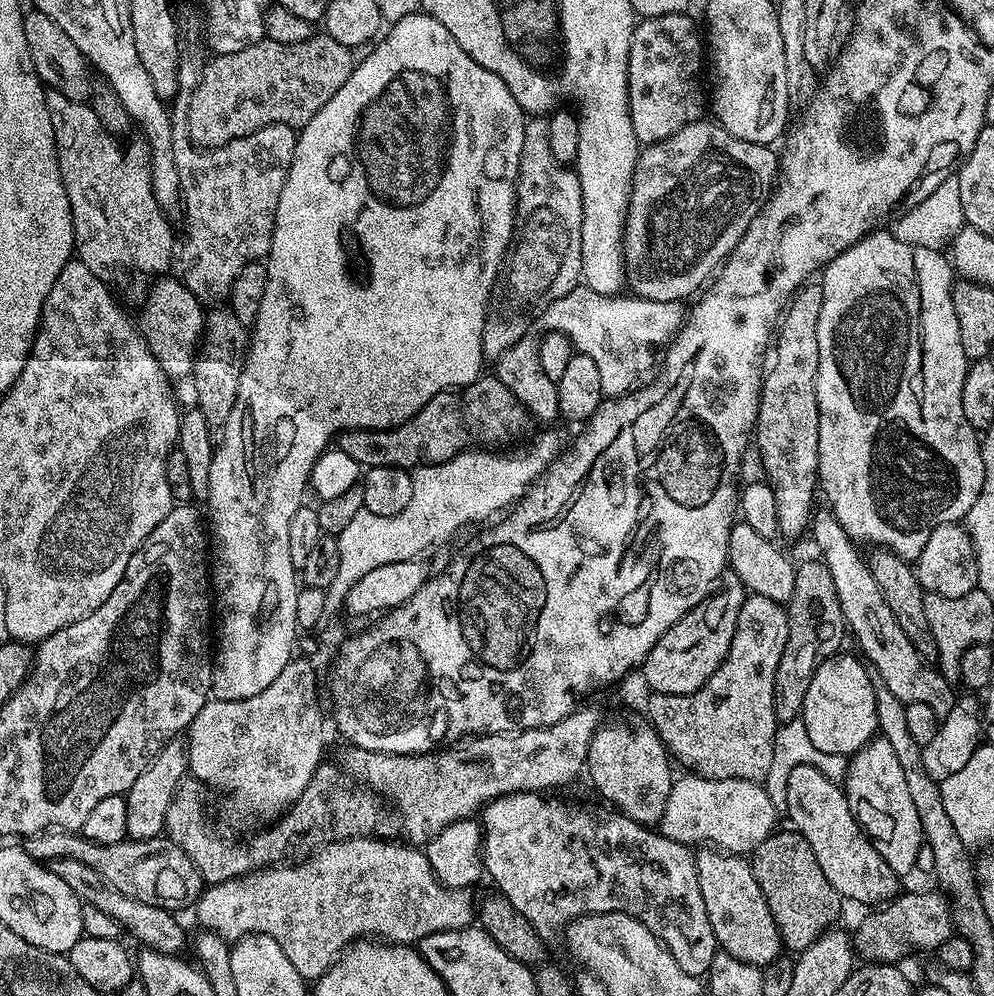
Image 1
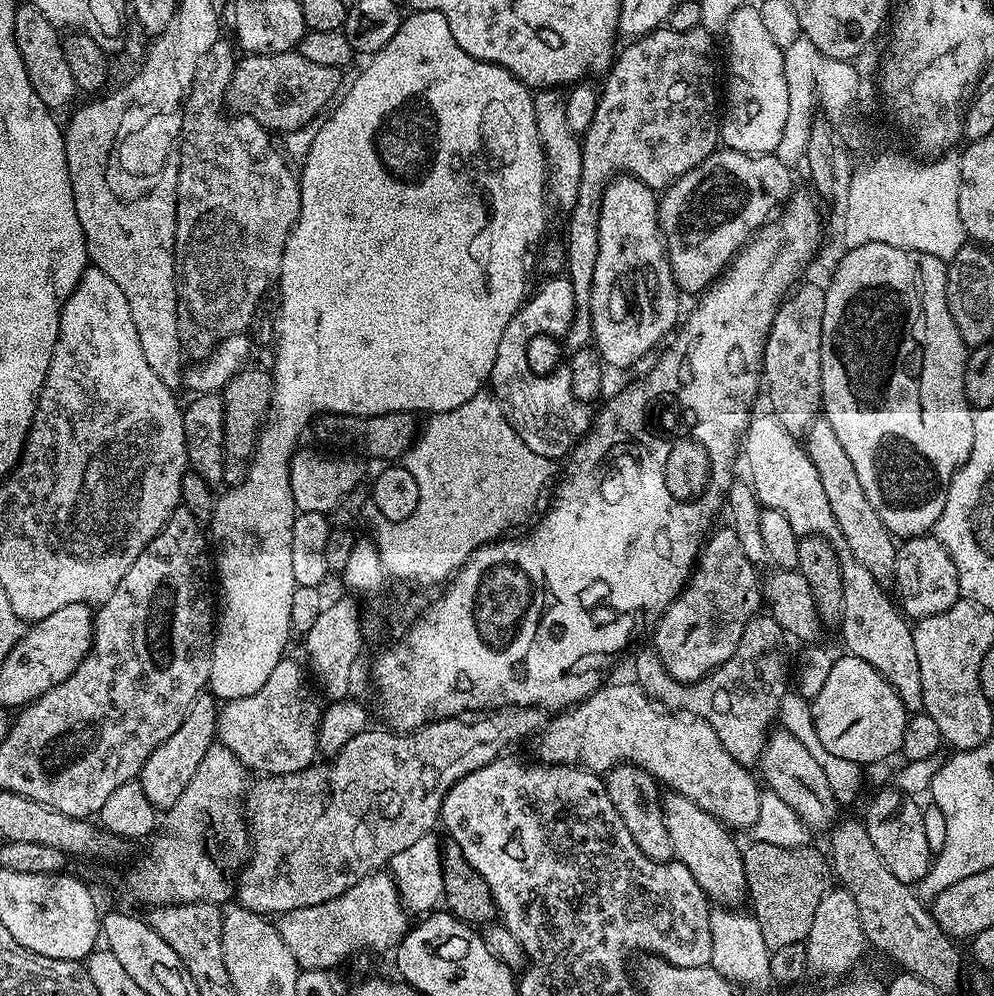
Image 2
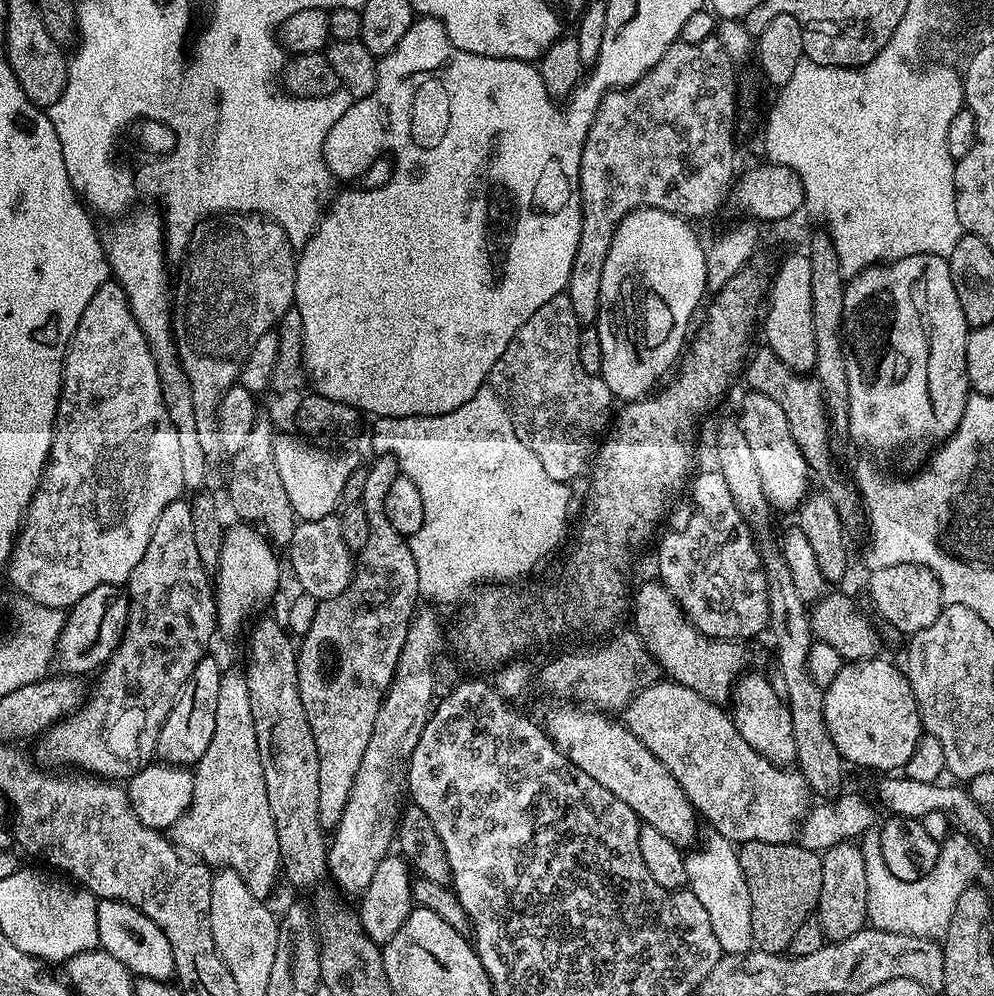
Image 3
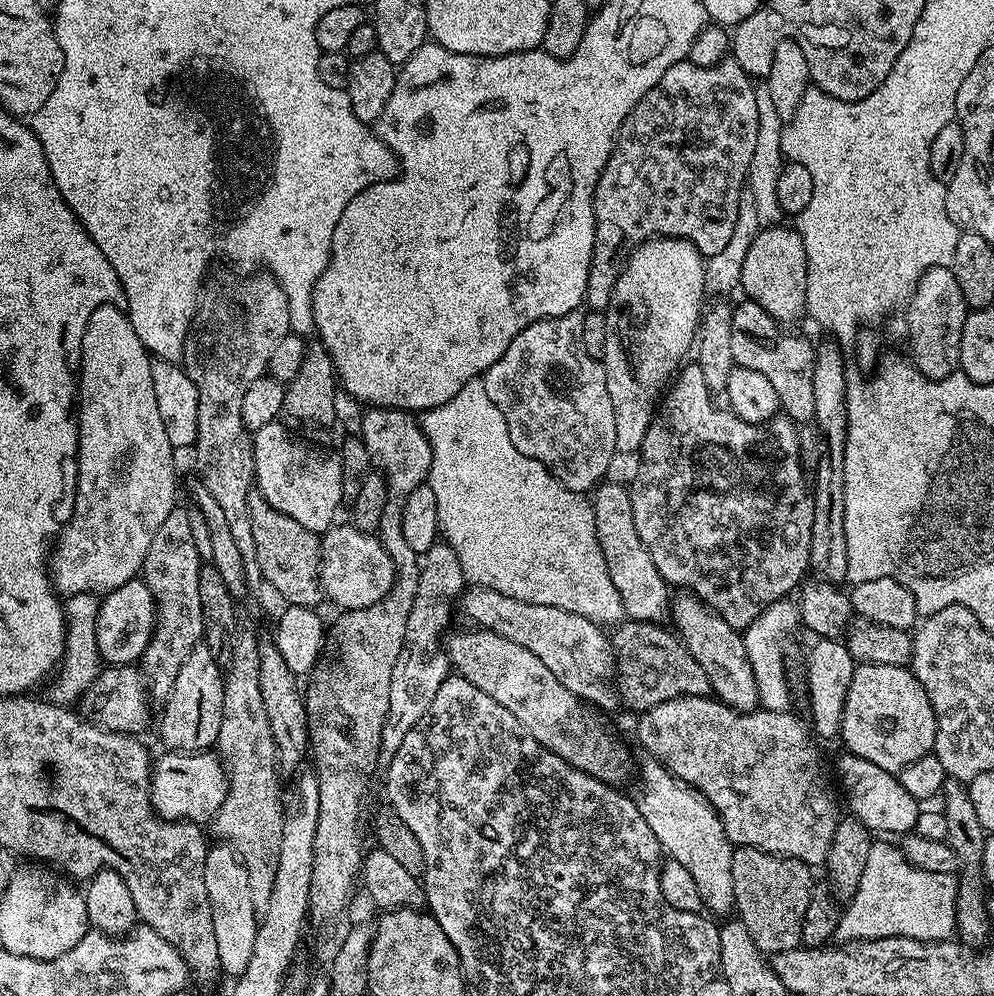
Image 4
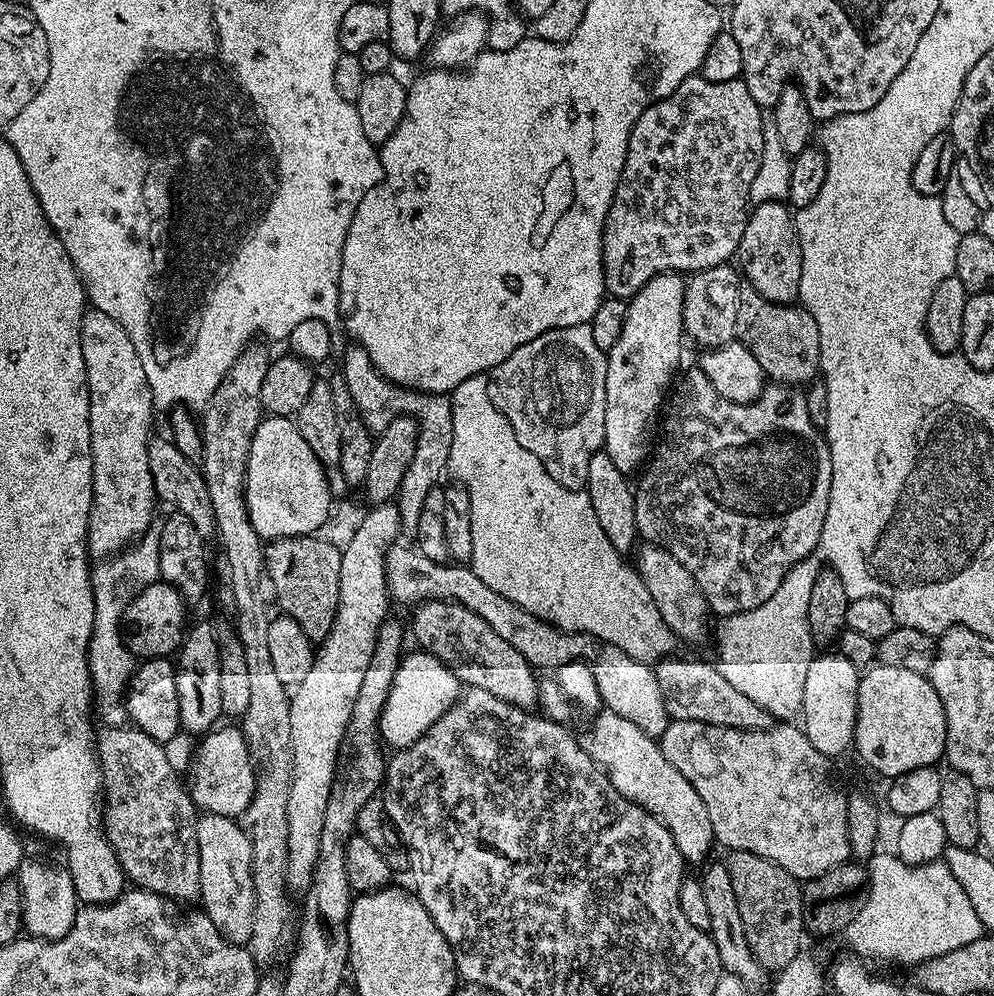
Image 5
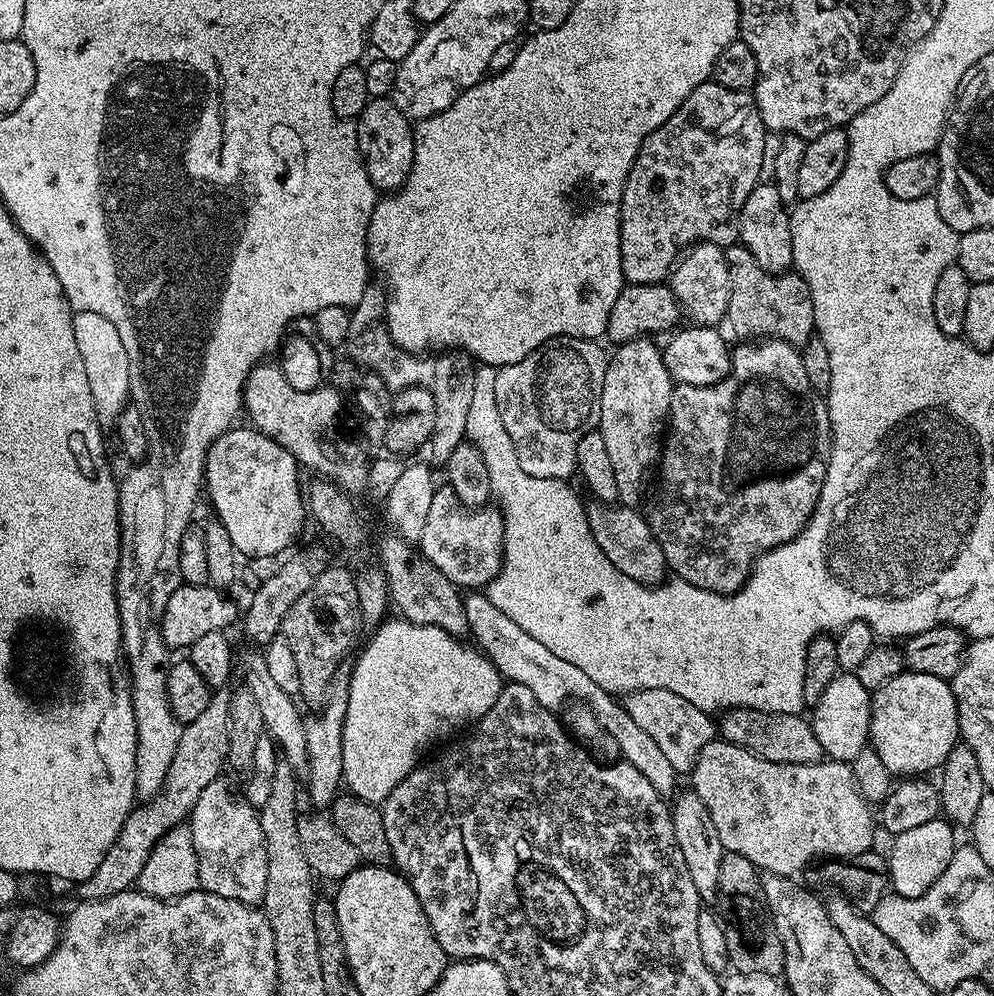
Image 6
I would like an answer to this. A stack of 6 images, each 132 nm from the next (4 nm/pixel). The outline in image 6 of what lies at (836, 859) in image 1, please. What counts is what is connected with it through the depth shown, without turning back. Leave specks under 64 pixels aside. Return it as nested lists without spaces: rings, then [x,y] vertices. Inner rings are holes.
[[[593,499],[591,503],[587,505],[590,534],[594,534],[594,542],[598,542],[602,554],[606,554],[626,578],[634,578],[634,582],[649,586],[659,585],[670,569],[666,554],[662,554],[662,546],[658,546],[658,538],[654,538],[650,526],[644,521],[643,511],[626,508],[619,502]]]

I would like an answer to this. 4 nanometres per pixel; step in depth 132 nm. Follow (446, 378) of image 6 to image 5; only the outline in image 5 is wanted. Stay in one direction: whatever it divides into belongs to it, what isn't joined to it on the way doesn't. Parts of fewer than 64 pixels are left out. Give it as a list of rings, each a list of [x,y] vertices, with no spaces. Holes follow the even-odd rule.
[[[355,342],[349,343],[344,352],[344,369],[342,375],[346,382],[346,390],[350,390],[350,398],[354,398],[354,406],[366,422],[366,426],[374,434],[386,430],[393,416],[412,416],[418,426],[418,440],[414,446],[414,456],[410,458],[410,466],[406,466],[406,474],[402,474],[400,493],[394,498],[400,531],[408,538],[415,537],[418,517],[422,514],[422,505],[426,494],[441,483],[440,475],[445,475],[450,456],[450,438],[453,434],[452,402],[447,395],[418,392],[415,388],[403,388],[385,376],[370,362],[370,354]]]

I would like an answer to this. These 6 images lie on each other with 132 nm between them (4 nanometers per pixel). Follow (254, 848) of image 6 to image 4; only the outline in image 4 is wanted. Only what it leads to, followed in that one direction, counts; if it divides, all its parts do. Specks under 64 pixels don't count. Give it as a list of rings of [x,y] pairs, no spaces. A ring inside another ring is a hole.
[[[220,842],[209,847],[204,863],[206,874],[206,894],[210,898],[214,918],[214,942],[218,942],[218,958],[223,975],[239,978],[254,954],[254,938],[258,917],[256,904],[250,898],[250,882],[244,862],[236,854],[235,847]]]

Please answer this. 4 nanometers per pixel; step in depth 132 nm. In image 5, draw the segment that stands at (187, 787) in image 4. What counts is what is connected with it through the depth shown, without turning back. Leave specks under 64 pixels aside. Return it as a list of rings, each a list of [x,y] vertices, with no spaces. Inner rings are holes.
[[[220,726],[209,731],[201,740],[204,741],[201,742],[200,749],[196,752],[196,761],[192,764],[190,795],[193,802],[204,814],[213,812],[219,816],[243,817],[256,793],[258,771],[254,753],[249,748],[243,731],[239,727]]]

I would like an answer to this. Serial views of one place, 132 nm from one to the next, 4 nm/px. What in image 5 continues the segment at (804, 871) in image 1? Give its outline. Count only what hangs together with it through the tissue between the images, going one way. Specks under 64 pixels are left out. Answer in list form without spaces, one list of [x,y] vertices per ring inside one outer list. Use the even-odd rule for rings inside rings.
[[[729,851],[727,855],[726,863],[730,882],[734,886],[734,898],[738,898],[738,914],[742,914],[742,930],[745,931],[746,942],[750,944],[750,954],[754,954],[760,967],[769,973],[780,972],[788,963],[794,962],[796,956],[801,955],[800,943],[803,942],[804,936],[806,937],[804,894],[801,881],[786,870],[782,870],[782,866],[758,854]]]

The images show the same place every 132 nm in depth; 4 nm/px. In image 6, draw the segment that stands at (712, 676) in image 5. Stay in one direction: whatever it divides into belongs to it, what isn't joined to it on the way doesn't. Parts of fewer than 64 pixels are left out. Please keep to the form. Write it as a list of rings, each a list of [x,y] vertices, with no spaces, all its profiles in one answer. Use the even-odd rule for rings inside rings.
[[[730,708],[719,717],[718,732],[734,746],[750,750],[758,758],[779,764],[814,764],[825,755],[811,723],[800,714],[778,714],[753,708]]]

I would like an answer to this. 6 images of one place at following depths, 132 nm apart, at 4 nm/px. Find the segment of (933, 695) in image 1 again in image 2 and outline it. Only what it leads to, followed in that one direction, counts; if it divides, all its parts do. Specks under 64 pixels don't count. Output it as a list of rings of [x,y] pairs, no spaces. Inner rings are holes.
[[[774,414],[753,415],[742,437],[742,460],[748,463],[752,475],[750,487],[764,508],[778,510],[789,519],[797,536],[822,536],[835,546],[840,555],[842,574],[843,610],[840,627],[851,655],[862,658],[874,666],[886,678],[886,682],[902,698],[909,713],[915,714],[923,709],[922,674],[918,671],[918,653],[914,650],[913,625],[893,602],[891,595],[884,592],[883,583],[872,576],[847,549],[840,532],[827,495],[818,479],[818,470],[810,462],[803,443],[782,426]]]

